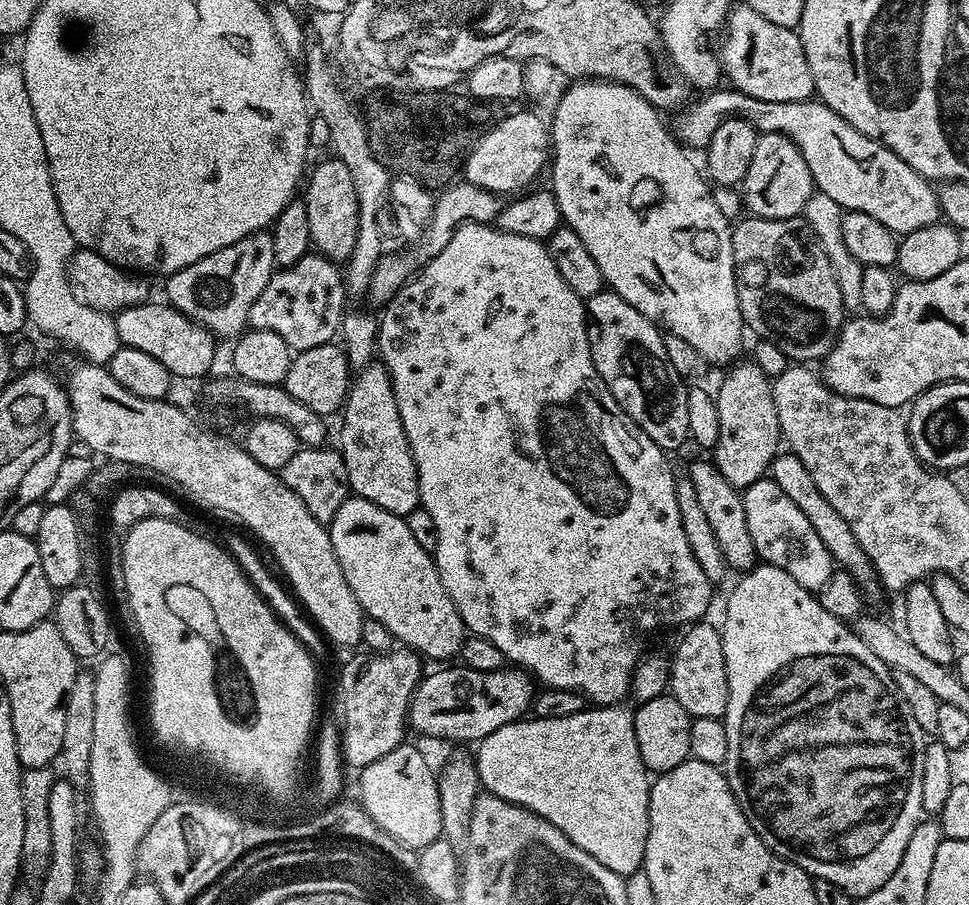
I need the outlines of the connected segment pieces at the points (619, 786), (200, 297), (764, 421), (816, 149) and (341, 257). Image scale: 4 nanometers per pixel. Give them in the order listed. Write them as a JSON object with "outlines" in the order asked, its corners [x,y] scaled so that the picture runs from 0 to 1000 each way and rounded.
{"outlines":[[[[607,780],[602,787],[588,789],[584,793],[538,793],[518,802],[518,807],[510,807],[502,817],[494,819],[489,827],[489,836],[495,865],[501,876],[513,880],[519,884],[525,884],[528,888],[539,891],[576,913],[592,935],[601,935],[605,944],[617,948],[625,961],[634,961],[634,966],[651,970],[665,958],[665,945],[667,944],[667,926],[669,925],[669,892],[671,891],[671,854],[663,842],[663,833],[658,833],[658,815],[654,815],[654,787],[645,780]]],[[[280,255],[263,256],[200,290],[200,294],[176,302],[172,306],[171,331],[197,354],[209,358],[220,371],[244,373],[257,361],[258,338],[275,320],[275,312],[279,312],[286,295]]],[[[774,396],[756,401],[750,411],[751,417],[737,433],[741,449],[741,488],[733,504],[739,517],[745,519],[745,528],[753,537],[767,541],[789,529],[797,509],[806,498],[807,483],[795,417]]],[[[747,96],[723,105],[727,106],[723,110],[715,109],[712,118],[699,127],[703,128],[696,136],[696,149],[703,159],[714,166],[730,165],[733,152],[737,152],[737,144],[753,129],[764,128],[774,135],[781,147],[802,146],[818,155],[828,175],[832,175],[832,183],[836,183],[839,204],[861,219],[867,230],[898,236],[898,241],[906,241],[910,250],[926,259],[951,254],[951,250],[960,250],[971,242],[967,209],[955,194],[947,192],[943,183],[935,183],[923,166],[881,144],[873,130],[861,126],[861,122],[845,109],[786,113],[786,108],[774,108],[754,96]]],[[[340,175],[332,178],[323,190],[321,187],[316,208],[317,203],[318,213],[313,213],[312,220],[320,241],[322,274],[340,287],[358,288],[369,254],[369,219],[365,214],[365,197],[361,197],[361,188],[357,188],[352,177]]]]}

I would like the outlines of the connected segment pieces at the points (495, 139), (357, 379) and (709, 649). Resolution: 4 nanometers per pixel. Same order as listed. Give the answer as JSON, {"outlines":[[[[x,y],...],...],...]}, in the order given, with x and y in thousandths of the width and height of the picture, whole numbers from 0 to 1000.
{"outlines":[[[[528,124],[521,133],[513,131],[492,155],[479,178],[477,194],[482,202],[497,210],[506,210],[513,214],[537,214],[554,202],[553,193],[560,186],[562,189],[567,177],[568,141],[562,129],[560,133],[549,124]]],[[[395,401],[379,402],[362,417],[359,439],[353,450],[354,457],[355,470],[351,473],[349,495],[357,510],[360,540],[376,552],[386,555],[386,559],[394,559],[394,564],[402,564],[402,568],[408,570],[421,570],[427,562],[434,560],[429,512],[421,492],[419,475],[415,475],[415,457],[411,457],[411,444],[407,440],[405,419]]],[[[719,687],[707,697],[710,699],[699,709],[689,739],[691,768],[716,793],[744,793],[751,775],[747,705],[740,691],[731,688]]]]}

